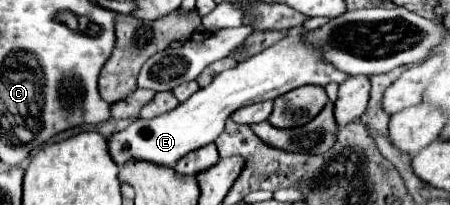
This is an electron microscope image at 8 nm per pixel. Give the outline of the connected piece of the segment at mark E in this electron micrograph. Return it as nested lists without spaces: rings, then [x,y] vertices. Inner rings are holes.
[[[293,27],[277,43],[273,43],[271,47],[263,49],[257,55],[247,57],[245,61],[237,63],[233,69],[221,71],[207,87],[201,87],[185,103],[179,103],[173,111],[163,113],[161,117],[133,121],[125,131],[119,131],[119,133],[109,137],[109,153],[111,153],[111,157],[115,159],[117,165],[123,165],[123,163],[127,163],[131,159],[143,159],[143,161],[153,161],[153,163],[159,163],[159,165],[165,165],[165,167],[173,167],[183,155],[213,143],[223,133],[225,121],[231,117],[231,113],[235,113],[237,109],[241,109],[245,105],[253,105],[253,103],[261,103],[261,101],[273,101],[279,95],[285,95],[291,89],[297,89],[297,87],[303,87],[303,85],[321,85],[321,87],[325,87],[331,81],[343,83],[347,79],[347,73],[341,73],[339,69],[329,65],[329,61],[321,59],[321,49],[317,49],[317,45],[309,45],[305,41],[305,35],[307,35],[305,27]]]

